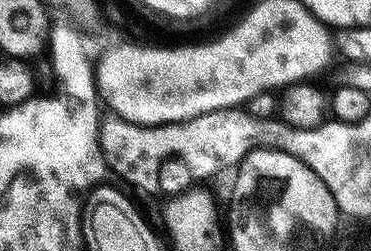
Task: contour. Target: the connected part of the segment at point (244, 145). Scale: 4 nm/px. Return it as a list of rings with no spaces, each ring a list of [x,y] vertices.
[[[237,106],[222,108],[221,110],[210,111],[209,114],[198,115],[197,118],[186,120],[183,123],[140,125],[137,130],[135,130],[135,127],[129,128],[129,124],[119,126],[119,128],[115,124],[115,140],[127,140],[129,150],[133,150],[135,156],[143,154],[147,160],[159,158],[167,152],[181,152],[187,158],[189,166],[193,168],[194,176],[204,174],[207,180],[212,179],[215,176],[214,173],[223,166],[236,167],[248,153],[256,148],[273,148],[276,151],[283,151],[284,148],[291,148],[291,144],[295,144],[295,140],[291,140],[291,132],[296,129],[295,127],[289,127],[287,123],[273,116],[272,118],[255,118],[245,110]]]

